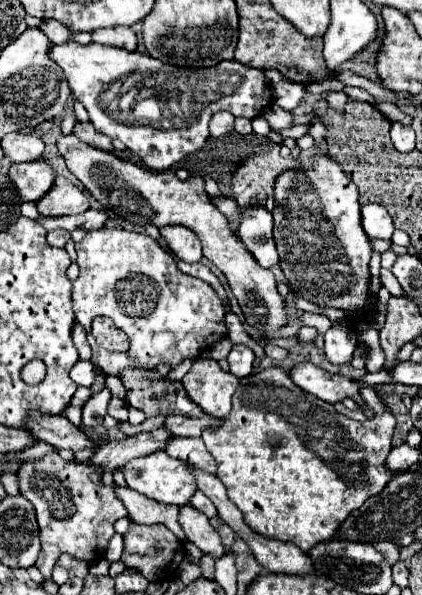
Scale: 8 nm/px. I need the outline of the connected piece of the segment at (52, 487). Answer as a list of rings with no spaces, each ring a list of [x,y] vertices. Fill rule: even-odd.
[[[53,451],[45,459],[23,463],[17,475],[21,495],[33,503],[37,513],[43,549],[35,567],[45,579],[51,579],[51,571],[61,553],[69,553],[71,557],[89,565],[105,555],[109,539],[115,533],[113,523],[121,517],[127,517],[127,511],[115,497],[113,489],[103,485],[101,475],[91,463],[63,461],[59,453]]]

